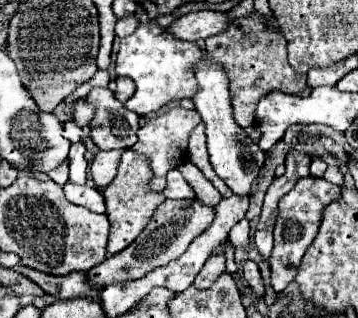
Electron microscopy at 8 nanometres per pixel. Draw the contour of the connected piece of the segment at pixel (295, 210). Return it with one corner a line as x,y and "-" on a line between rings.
314,176
300,178
294,190
290,190
286,196
280,198
280,212
274,226
274,250
268,260
270,270
272,270
272,288
276,294
280,294
294,280
306,248
312,244
312,240
318,234
324,208
340,198
342,198
340,186
330,184
324,178
314,178

